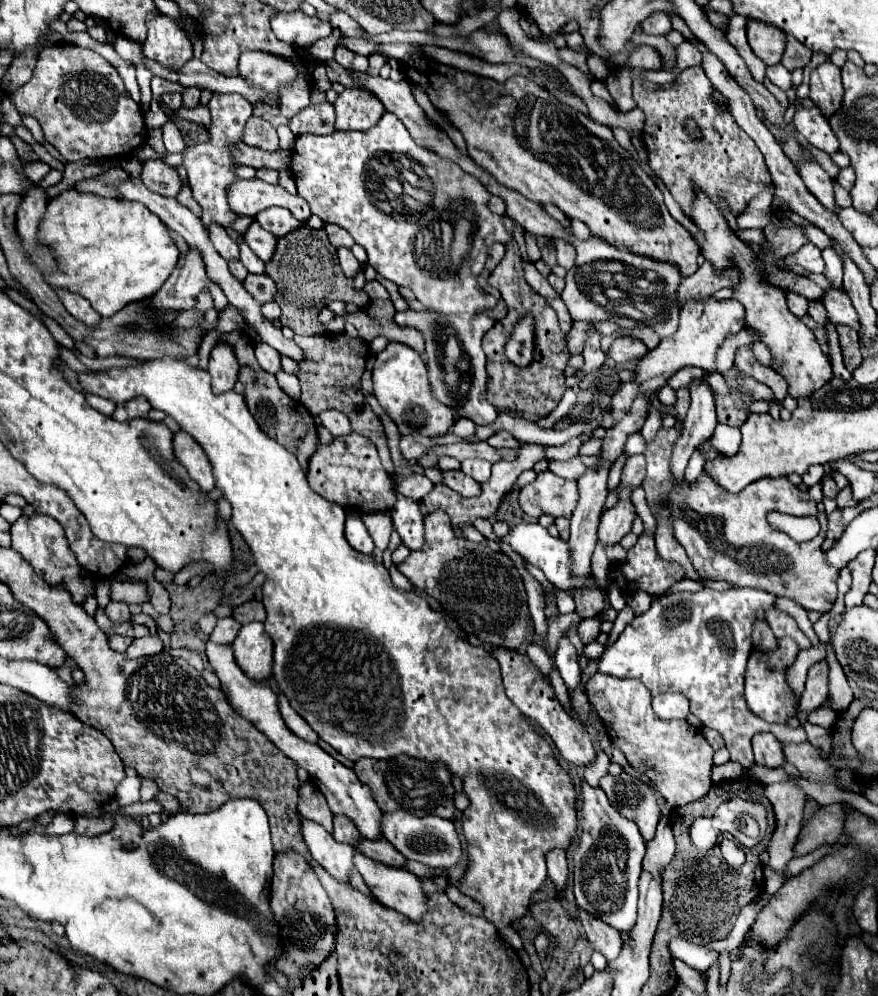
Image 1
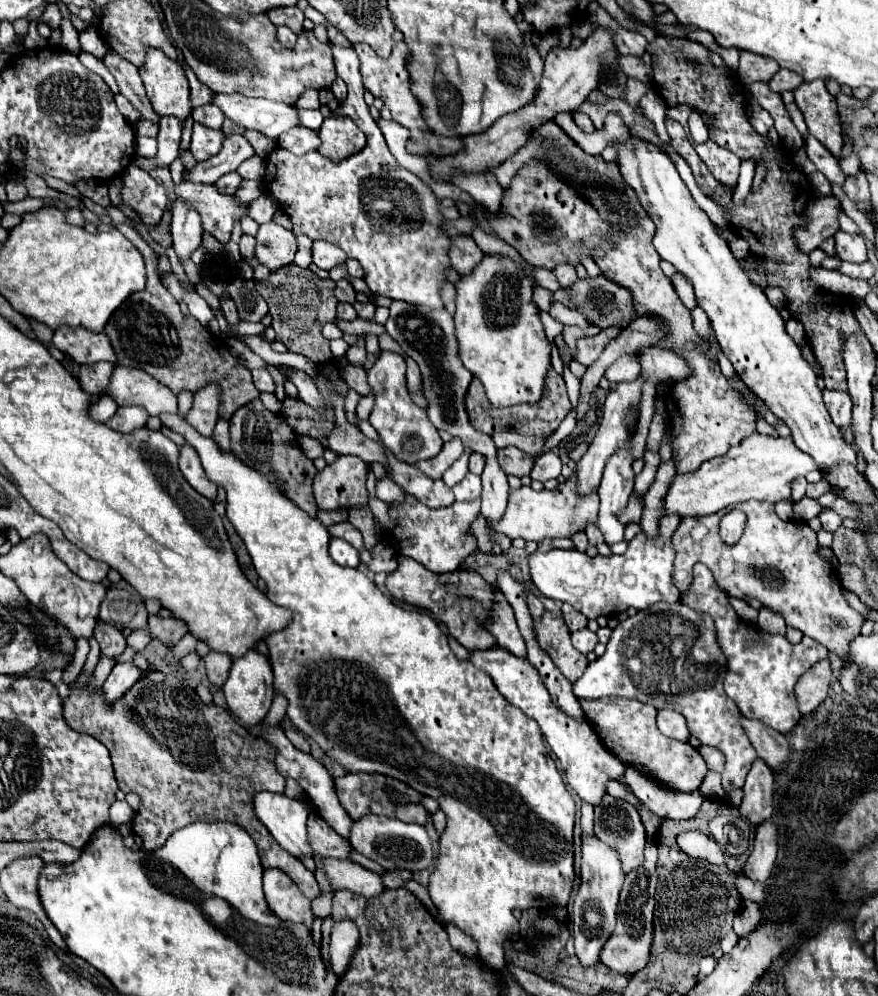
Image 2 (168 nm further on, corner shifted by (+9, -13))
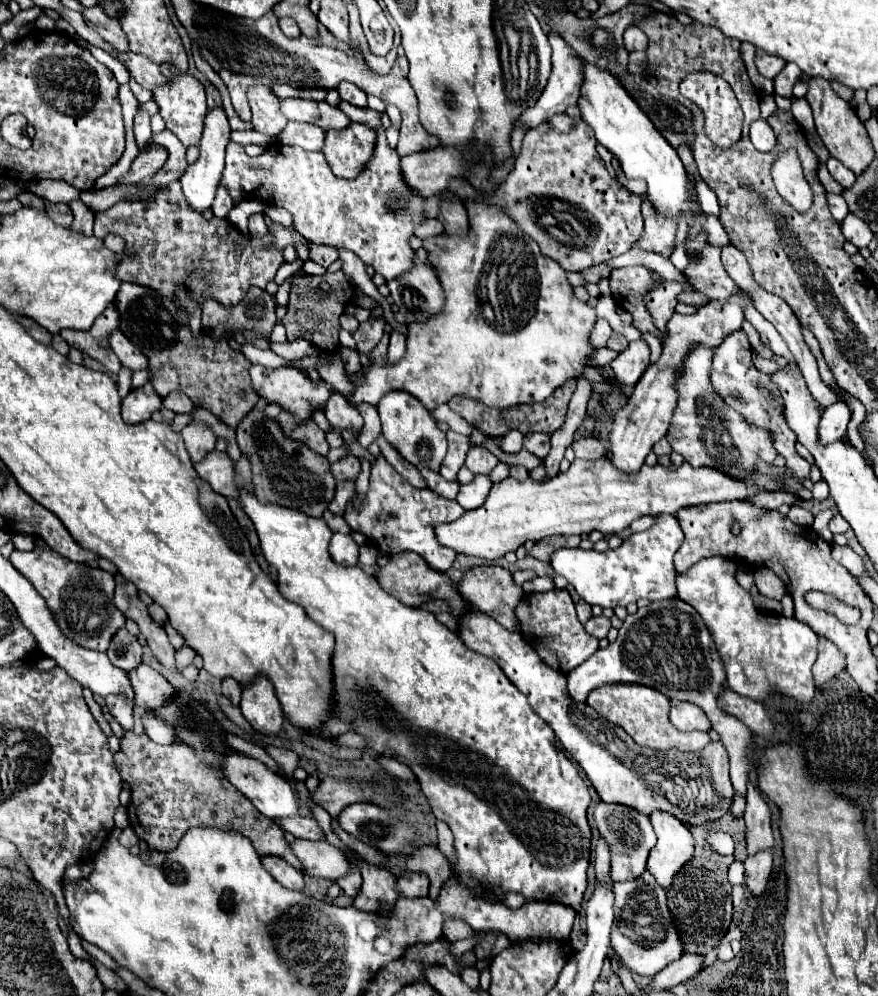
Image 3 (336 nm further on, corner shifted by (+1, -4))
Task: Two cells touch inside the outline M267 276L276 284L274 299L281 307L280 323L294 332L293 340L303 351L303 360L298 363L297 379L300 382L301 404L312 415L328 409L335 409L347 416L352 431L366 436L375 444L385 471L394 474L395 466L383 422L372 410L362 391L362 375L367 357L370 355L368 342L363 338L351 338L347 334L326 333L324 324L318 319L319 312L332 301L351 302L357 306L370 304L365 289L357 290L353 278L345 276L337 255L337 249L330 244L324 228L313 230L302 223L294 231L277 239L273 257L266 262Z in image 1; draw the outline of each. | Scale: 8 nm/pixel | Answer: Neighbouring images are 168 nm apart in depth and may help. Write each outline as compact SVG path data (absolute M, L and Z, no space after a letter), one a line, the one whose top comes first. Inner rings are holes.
M302 223L302 226L277 239L273 257L266 262L265 272L276 284L274 299L281 307L280 323L291 328L296 335L316 336L326 333L318 315L329 302L351 302L357 306L370 304L365 289L357 290L353 278L345 276L337 249L330 244L324 228L313 230Z
M323 333L316 336L295 335L295 344L303 351L303 360L298 363L297 379L300 382L301 404L312 415L320 414L328 409L335 409L347 416L352 431L366 436L375 444L381 464L385 471L394 474L395 466L391 460L391 452L383 422L372 410L362 391L362 375L365 372L367 357L370 355L368 342L363 338L351 338L347 334Z

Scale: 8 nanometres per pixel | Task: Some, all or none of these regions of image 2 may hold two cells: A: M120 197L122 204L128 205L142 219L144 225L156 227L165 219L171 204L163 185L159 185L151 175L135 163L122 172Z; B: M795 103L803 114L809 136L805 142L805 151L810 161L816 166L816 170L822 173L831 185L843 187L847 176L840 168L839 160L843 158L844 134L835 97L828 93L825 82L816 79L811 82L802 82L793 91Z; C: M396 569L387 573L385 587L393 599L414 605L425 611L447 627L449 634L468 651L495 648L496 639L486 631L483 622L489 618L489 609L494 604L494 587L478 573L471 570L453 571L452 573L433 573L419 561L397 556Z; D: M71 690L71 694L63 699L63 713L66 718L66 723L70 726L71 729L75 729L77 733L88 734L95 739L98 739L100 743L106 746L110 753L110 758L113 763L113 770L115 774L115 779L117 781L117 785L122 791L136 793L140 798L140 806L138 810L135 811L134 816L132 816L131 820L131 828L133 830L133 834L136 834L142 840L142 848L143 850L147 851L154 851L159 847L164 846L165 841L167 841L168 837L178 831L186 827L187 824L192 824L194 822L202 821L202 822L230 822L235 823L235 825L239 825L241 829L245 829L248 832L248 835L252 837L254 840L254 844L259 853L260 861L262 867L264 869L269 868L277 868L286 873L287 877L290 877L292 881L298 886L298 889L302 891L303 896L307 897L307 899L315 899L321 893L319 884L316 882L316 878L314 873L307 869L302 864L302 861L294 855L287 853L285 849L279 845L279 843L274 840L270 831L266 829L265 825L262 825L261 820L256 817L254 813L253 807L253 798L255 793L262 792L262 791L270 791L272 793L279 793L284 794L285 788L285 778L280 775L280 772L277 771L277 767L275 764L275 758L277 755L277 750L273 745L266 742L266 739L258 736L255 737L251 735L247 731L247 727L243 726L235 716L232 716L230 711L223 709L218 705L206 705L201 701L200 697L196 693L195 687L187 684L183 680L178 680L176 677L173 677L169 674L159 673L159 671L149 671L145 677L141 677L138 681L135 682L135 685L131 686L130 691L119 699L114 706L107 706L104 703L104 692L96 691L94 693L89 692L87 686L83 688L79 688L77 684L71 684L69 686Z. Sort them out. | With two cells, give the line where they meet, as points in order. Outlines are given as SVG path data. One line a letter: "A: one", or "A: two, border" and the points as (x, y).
A: one
B: two, border (809, 136), (813, 136), (838, 160)
C: one
D: one

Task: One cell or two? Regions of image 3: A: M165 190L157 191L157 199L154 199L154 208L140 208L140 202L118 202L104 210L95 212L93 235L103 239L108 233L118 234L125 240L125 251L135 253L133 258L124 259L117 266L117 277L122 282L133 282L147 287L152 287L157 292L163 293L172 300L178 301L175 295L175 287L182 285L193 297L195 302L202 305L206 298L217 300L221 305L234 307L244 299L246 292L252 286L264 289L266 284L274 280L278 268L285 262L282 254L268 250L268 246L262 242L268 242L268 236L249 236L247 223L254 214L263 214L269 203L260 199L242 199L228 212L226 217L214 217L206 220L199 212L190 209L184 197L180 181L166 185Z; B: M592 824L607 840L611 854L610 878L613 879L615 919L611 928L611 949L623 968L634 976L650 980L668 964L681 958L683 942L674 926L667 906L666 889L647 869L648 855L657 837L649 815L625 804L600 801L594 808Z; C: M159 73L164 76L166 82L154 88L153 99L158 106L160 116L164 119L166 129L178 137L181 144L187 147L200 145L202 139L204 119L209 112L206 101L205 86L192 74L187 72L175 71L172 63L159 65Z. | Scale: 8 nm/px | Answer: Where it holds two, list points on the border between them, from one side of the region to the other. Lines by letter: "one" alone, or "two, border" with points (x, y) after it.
A: two, border (225, 218), (237, 228), (248, 235)
B: two, border (647, 869), (635, 877), (613, 883)
C: one

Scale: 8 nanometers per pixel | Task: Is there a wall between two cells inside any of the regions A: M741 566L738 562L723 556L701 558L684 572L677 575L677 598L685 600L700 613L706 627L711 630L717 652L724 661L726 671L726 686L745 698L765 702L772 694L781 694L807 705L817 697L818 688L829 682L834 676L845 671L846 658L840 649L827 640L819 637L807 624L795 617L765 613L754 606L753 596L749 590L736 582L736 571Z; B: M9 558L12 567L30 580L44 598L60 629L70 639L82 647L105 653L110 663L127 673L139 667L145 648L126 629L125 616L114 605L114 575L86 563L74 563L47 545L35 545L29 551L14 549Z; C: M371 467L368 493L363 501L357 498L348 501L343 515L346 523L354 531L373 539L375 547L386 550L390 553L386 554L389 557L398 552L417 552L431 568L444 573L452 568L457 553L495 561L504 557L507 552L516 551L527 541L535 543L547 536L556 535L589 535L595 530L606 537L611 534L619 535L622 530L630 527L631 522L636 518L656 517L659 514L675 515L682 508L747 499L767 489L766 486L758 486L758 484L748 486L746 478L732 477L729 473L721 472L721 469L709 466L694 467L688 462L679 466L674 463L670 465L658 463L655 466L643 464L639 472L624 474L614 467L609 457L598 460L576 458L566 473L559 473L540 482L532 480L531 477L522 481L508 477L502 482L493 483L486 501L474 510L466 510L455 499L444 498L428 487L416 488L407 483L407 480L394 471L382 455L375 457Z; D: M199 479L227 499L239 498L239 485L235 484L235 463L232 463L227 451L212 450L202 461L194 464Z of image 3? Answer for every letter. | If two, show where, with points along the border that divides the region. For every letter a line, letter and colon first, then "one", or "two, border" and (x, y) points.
A: two, border (819, 637), (817, 656), (810, 670), (814, 685), (817, 688)
B: two, border (124, 627), (120, 627), (111, 636), (105, 653)
C: two, border (467, 511), (452, 521), (439, 523), (434, 529), (437, 539), (456, 553)
D: one

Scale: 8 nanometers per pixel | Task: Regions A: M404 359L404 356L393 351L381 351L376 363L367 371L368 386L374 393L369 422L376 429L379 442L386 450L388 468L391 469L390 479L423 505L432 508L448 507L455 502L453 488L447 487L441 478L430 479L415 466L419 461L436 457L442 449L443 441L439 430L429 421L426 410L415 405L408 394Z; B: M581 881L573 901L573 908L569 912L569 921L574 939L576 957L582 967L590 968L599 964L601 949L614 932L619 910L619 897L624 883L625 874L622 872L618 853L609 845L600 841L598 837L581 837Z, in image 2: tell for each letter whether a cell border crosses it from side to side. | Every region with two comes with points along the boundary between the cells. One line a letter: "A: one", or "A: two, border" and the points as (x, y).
A: two, border (386, 450), (388, 449), (399, 460), (414, 466)
B: one

